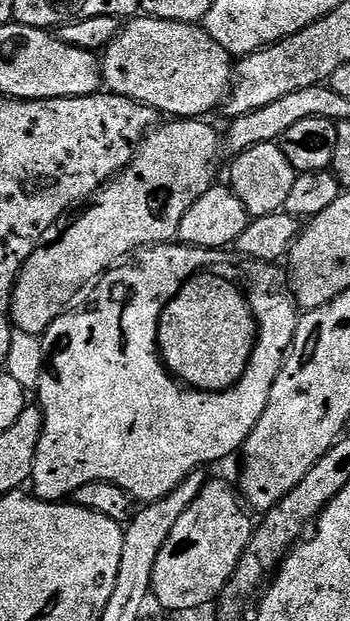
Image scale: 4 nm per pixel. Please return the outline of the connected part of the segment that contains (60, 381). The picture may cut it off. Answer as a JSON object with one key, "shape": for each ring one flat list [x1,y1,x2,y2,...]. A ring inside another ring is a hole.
{"shape":[[159,244,151,246,141,255,143,256,139,262,131,261,129,264,119,265,110,273,98,279,96,289,93,291,94,299,91,300,90,306,86,306,83,310,79,308,71,308,66,313,61,314,59,318,41,335,42,350,46,354,45,360,42,361,42,371,40,372,40,384,36,391,37,405,42,412,42,435,40,436,40,444,36,448,36,460,34,467,30,473,29,485,34,486,32,489,33,497,39,498,41,502,61,503,63,500,69,499,84,484,92,484,93,482,107,482,108,484,116,484,125,494,130,495,131,499,138,504,149,504,160,500,164,496,168,496,168,492,172,492,180,485,189,474,201,471,202,466,206,466,209,462,218,462,221,458,226,458,229,454,237,455,241,451,243,444,248,440,248,436,252,432,252,428,256,428,256,424,260,420,260,416,264,416,264,408,268,404,268,396,272,392,272,384,276,380,276,376,282,370,282,363,286,361,287,354,290,353,294,344,294,334,298,330,300,321,299,311,296,309,296,303,289,293,282,291,282,286,278,282,279,267,274,264,265,262,256,262,248,260,248,270,256,270,254,276,264,276,262,284,268,286,268,296,262,296,262,308,258,308,260,312,260,322,262,322,262,340,260,346,256,350,256,356,252,360,252,366,246,374,246,378,242,380,242,384,238,386,238,390,222,394,222,396,196,396,196,394,182,394,180,390,176,390,176,386,166,378,166,374,162,372,162,368,158,366,158,360,154,356,154,330,156,330,156,314,160,310,160,304,178,288,178,284,198,266,202,264,210,264,214,260,214,250,201,250,198,246,189,244]]}

